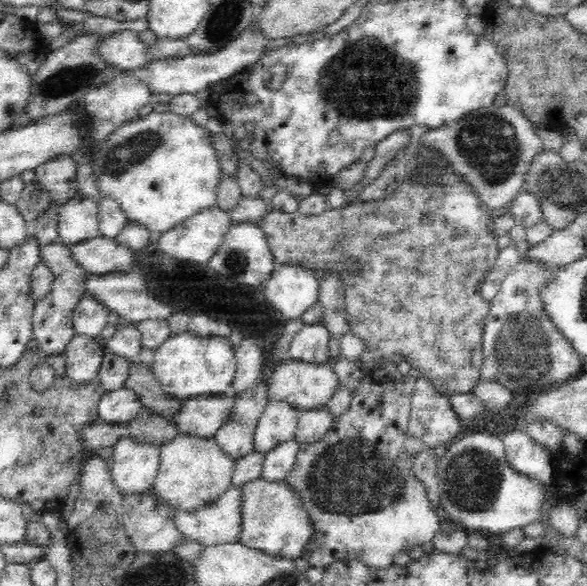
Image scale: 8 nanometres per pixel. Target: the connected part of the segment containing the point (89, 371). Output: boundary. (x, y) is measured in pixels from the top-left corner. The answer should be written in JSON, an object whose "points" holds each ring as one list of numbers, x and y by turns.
{"points":[[74,335,66,342,61,352,64,355,66,376,78,381,94,379,100,357,104,353,94,339,86,335]]}

